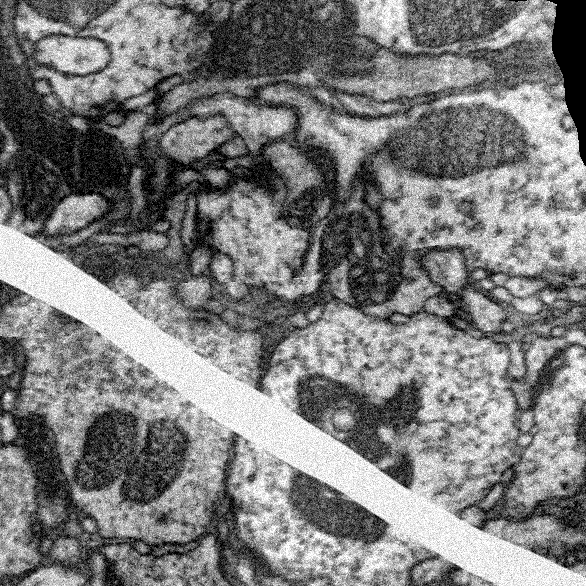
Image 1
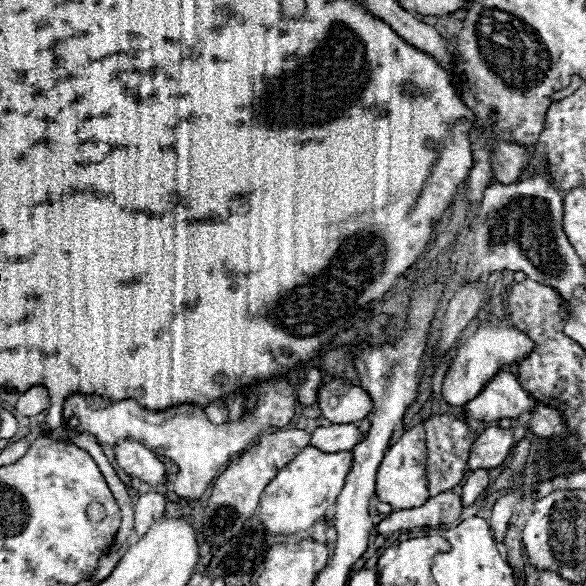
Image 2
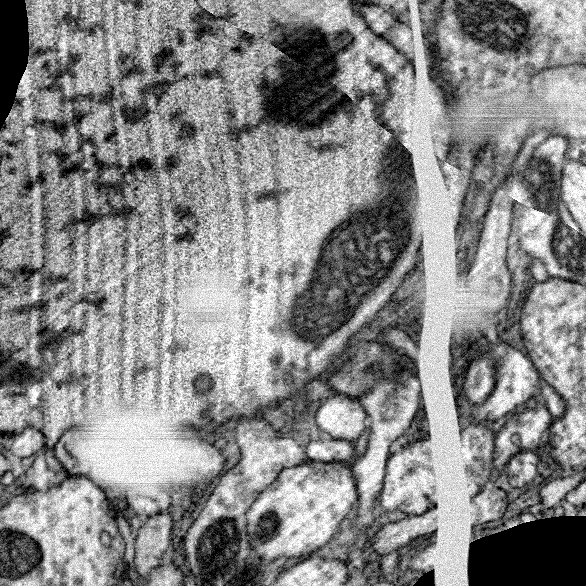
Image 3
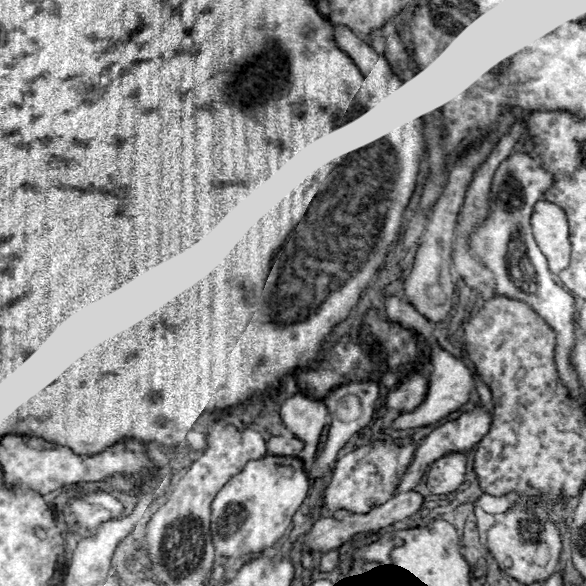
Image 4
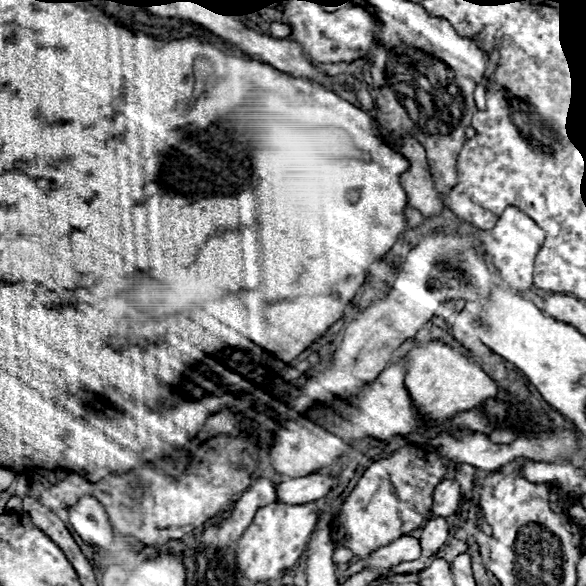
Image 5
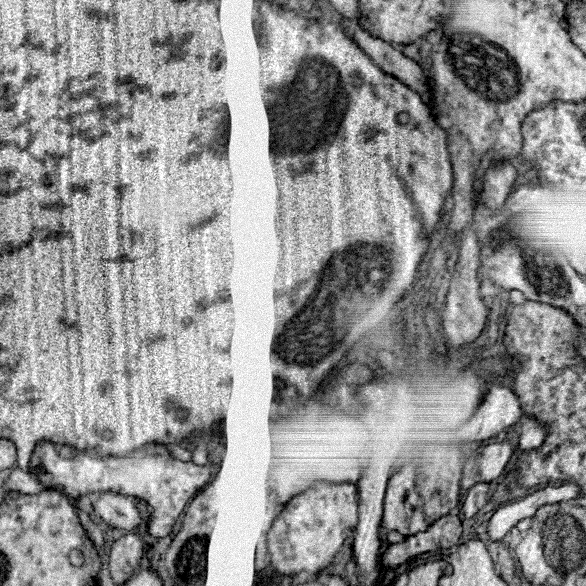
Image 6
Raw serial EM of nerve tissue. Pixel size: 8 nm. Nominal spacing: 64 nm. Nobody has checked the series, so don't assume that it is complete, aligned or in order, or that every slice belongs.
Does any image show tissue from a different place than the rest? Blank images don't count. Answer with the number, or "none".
1

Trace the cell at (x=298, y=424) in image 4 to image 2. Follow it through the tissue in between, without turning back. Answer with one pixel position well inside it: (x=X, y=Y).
(x=356, y=404)

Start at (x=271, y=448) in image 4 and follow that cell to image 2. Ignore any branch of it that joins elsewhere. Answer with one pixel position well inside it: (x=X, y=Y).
(x=338, y=438)

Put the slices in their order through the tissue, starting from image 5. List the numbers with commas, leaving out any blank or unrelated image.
5, 2, 6, 3, 4

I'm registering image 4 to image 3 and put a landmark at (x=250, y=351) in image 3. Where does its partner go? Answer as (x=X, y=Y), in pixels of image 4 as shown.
(x=202, y=368)

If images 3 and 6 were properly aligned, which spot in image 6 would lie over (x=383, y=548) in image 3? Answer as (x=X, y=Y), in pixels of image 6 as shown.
(x=380, y=572)

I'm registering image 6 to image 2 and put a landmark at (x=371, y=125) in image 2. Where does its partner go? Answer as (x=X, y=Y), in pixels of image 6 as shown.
(x=351, y=153)

